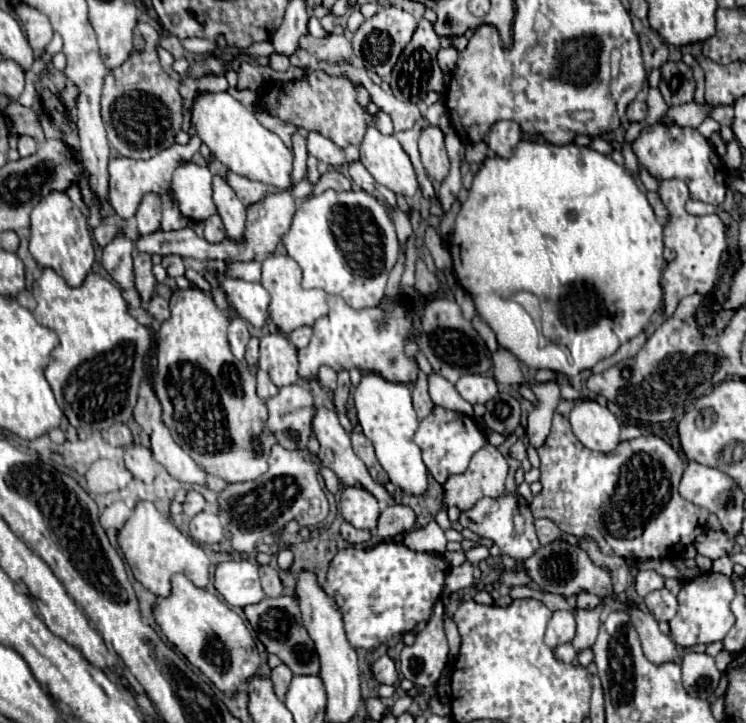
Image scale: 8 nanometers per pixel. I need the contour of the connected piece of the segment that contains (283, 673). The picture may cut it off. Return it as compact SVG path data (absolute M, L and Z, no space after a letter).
M278 665L276 669L272 669L272 685L274 685L274 693L278 695L280 701L284 701L284 695L290 687L290 681L292 681L292 671L286 667L286 665Z

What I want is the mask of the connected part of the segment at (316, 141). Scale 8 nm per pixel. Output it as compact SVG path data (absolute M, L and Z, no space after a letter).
M308 131L308 137L306 137L306 145L308 145L308 151L310 155L314 155L318 161L326 163L326 165L332 165L332 167L340 167L344 163L344 153L340 147L336 147L330 139L322 137L320 133L316 131Z

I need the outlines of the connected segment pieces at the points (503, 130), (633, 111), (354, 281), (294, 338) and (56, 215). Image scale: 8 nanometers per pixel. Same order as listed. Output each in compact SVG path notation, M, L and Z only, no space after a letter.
M498 121L488 131L488 147L502 159L508 159L522 137L516 121Z
M634 99L634 101L628 105L626 117L628 117L630 123L634 123L634 121L644 121L644 119L646 119L646 103L640 101L640 99Z
M324 191L322 195L312 195L304 199L292 219L292 227L284 237L284 247L288 255L302 267L306 289L318 287L330 295L340 295L350 307L374 307L380 303L386 291L388 273L392 271L398 257L398 239L388 215L388 209L370 193L358 191Z
M300 327L300 329L296 329L296 331L290 333L290 341L292 341L298 349L300 349L300 347L306 347L308 341L310 341L310 337L312 337L312 329L310 329L310 327Z
M52 191L32 211L30 253L40 267L54 269L70 287L80 287L94 265L94 247L84 219L74 215L74 203L66 193Z

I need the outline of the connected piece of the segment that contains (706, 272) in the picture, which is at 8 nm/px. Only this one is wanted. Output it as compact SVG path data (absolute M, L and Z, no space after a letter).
M678 179L660 181L658 197L662 205L668 209L668 219L664 223L664 245L676 251L676 259L670 261L664 269L662 289L664 289L664 313L670 317L680 303L680 299L692 293L708 293L714 287L718 277L718 267L722 253L726 251L726 237L724 237L724 223L716 213L710 215L690 215L684 209L686 203L686 183Z

